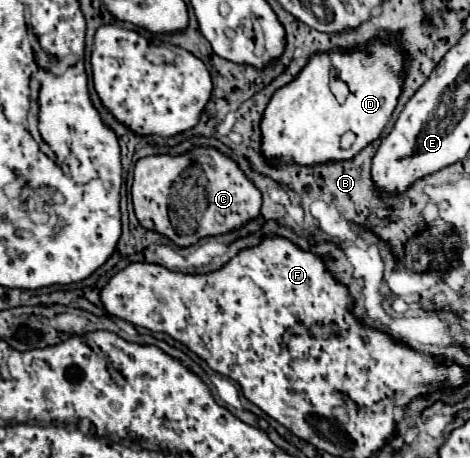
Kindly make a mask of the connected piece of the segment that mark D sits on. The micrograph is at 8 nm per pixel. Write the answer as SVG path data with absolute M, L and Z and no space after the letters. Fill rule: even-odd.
M369 41L365 53L337 51L313 55L299 77L271 97L261 119L261 155L271 167L279 163L311 167L353 159L369 143L379 139L397 105L403 79L401 61L403 57L395 45L381 45L379 41ZM331 69L335 69L337 77L349 87L349 97L343 105L337 103L329 89ZM345 131L357 135L347 151L339 147Z

